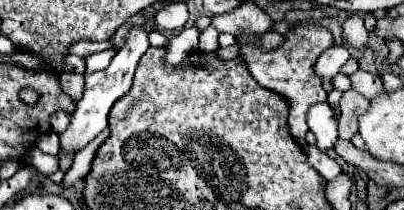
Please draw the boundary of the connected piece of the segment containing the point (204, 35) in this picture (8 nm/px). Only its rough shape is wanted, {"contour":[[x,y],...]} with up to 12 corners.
{"contour":[[208,25],[200,33],[200,49],[216,51],[220,31]]}

